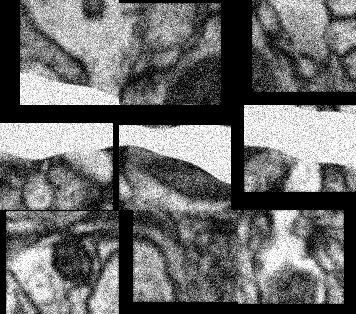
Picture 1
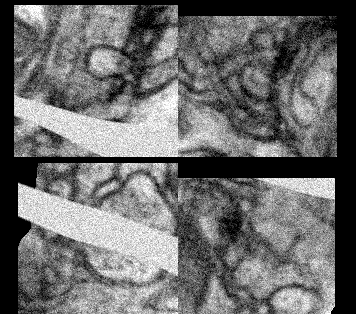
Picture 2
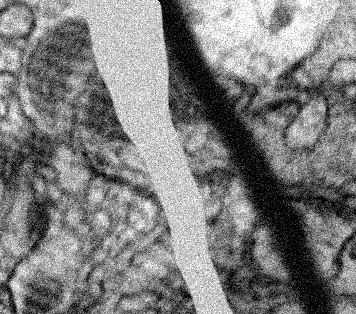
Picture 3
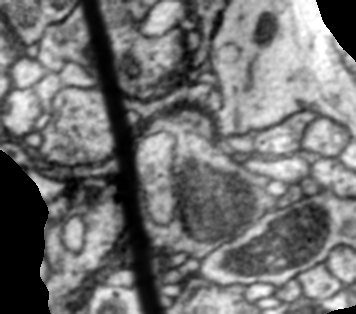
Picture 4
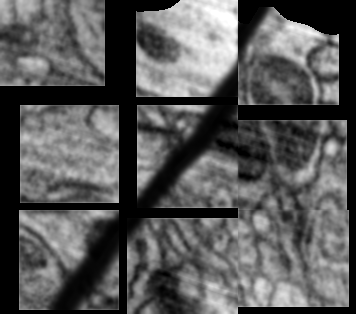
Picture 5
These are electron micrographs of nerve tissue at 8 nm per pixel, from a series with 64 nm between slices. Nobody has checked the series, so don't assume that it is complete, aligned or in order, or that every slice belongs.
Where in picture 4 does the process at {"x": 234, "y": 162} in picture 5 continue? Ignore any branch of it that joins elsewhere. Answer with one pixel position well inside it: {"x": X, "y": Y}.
{"x": 151, "y": 162}

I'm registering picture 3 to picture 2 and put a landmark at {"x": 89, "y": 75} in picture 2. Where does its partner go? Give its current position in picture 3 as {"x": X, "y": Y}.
{"x": 283, "y": 141}

